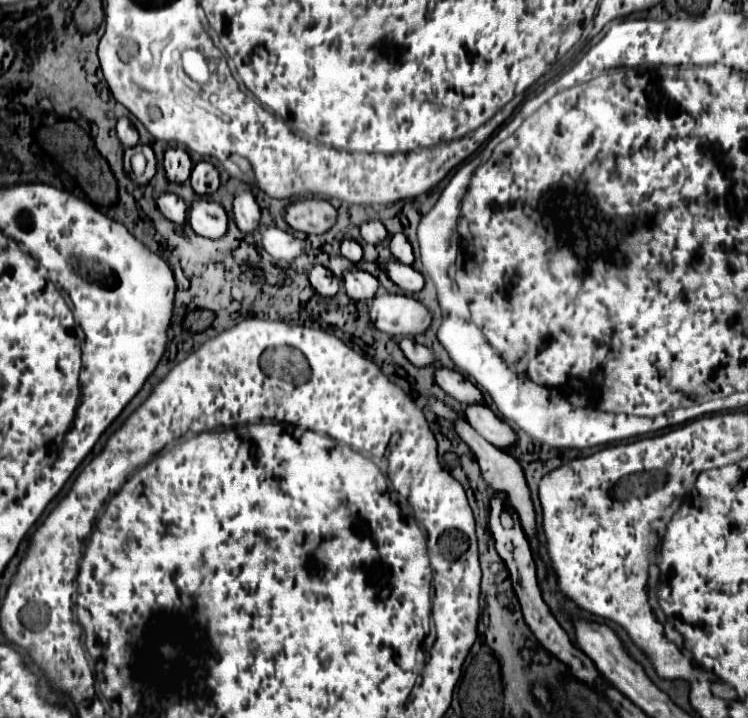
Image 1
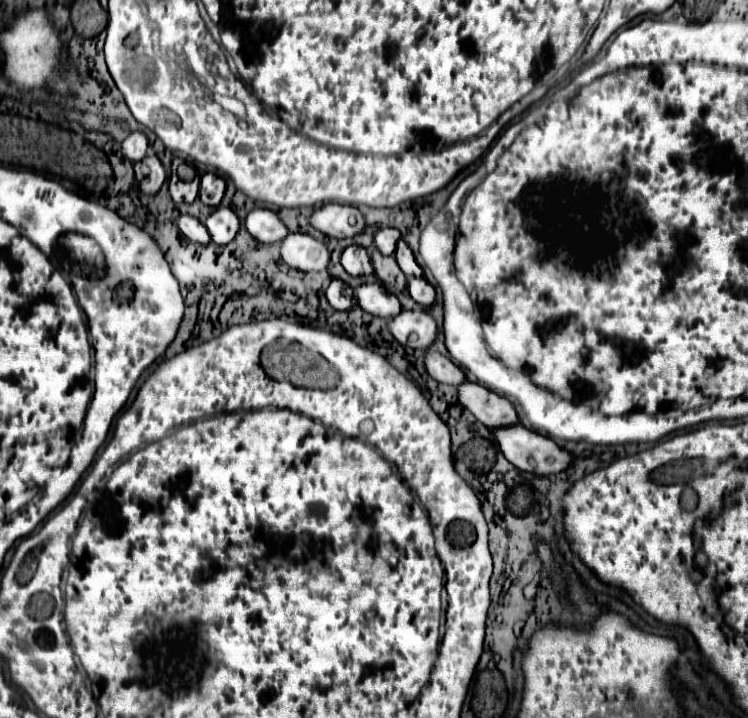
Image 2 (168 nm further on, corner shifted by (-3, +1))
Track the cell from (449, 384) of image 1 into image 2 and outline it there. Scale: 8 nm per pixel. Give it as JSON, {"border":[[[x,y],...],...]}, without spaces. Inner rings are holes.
{"border":[[[465,382],[463,386],[457,386],[457,390],[459,390],[459,402],[487,428],[495,430],[499,426],[519,424],[517,410],[507,398],[473,382]]]}

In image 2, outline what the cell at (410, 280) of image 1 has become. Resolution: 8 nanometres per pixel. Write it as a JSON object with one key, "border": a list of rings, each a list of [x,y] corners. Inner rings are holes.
{"border":[[[409,278],[409,294],[417,304],[425,308],[435,302],[435,288],[425,278]]]}

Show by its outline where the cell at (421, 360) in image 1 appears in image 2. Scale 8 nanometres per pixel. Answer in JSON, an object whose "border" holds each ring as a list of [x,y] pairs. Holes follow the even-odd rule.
{"border":[[[427,352],[425,366],[427,366],[427,372],[437,382],[459,386],[459,384],[463,384],[467,380],[465,378],[465,372],[459,366],[455,366],[449,358],[445,358],[443,354],[439,354],[439,352]]]}

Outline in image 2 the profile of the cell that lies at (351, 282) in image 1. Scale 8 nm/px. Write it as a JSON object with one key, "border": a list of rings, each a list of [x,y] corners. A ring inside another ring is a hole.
{"border":[[[377,282],[359,286],[355,290],[355,296],[357,296],[359,306],[365,312],[369,312],[373,316],[379,316],[379,318],[385,318],[385,320],[395,318],[403,310],[401,304],[399,304],[399,300],[395,298],[395,294],[383,290],[383,286],[379,286]]]}

